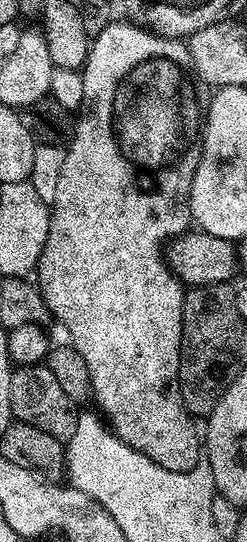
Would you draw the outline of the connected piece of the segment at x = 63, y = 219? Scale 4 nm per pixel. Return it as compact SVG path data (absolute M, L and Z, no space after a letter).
M109 22L101 32L94 37L91 41L90 47L88 49L88 58L84 61L84 66L82 69L82 75L84 78L84 99L87 106L92 107L92 116L88 116L85 120L81 119L77 123L76 131L67 145L66 151L68 153L64 156L64 165L60 168L60 177L56 180L56 193L50 196L50 209L51 216L49 218L49 233L46 236L46 242L44 244L44 249L41 251L40 260L37 262L34 269L35 279L38 281L38 287L40 290L40 295L44 297L44 302L49 313L56 315L58 319L64 323L64 328L68 331L67 339L70 341L72 347L78 350L78 354L82 354L82 358L86 362L86 370L92 376L92 396L96 404L101 408L99 411L102 413L103 419L107 421L110 425L111 431L122 441L123 444L128 444L135 452L140 452L146 458L157 462L172 462L168 460L180 460L183 456L188 456L191 452L201 451L202 440L198 435L196 437L196 428L192 423L194 423L193 417L190 415L188 410L188 405L184 403L182 394L180 393L180 339L182 338L182 302L185 296L185 289L182 287L179 280L172 275L168 270L168 265L166 263L165 257L162 255L162 250L156 246L156 242L159 240L160 236L165 232L168 226L168 220L188 220L190 216L190 209L188 206L188 199L190 198L190 190L192 189L192 183L194 182L194 174L196 173L196 167L200 161L200 145L202 143L202 129L204 127L204 117L205 113L202 111L202 100L200 104L200 96L196 93L196 86L198 87L197 81L190 78L190 80L164 80L164 64L168 68L172 68L176 64L176 60L172 56L168 56L163 60L163 56L167 54L168 48L163 39L157 38L151 34L141 34L141 31L134 27L131 23L123 22L124 24L116 24L117 22Z

